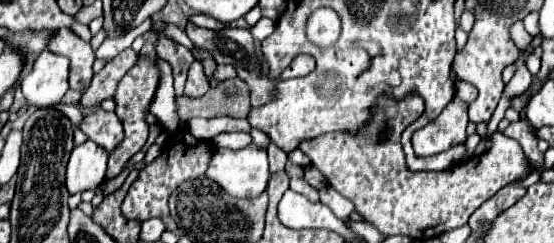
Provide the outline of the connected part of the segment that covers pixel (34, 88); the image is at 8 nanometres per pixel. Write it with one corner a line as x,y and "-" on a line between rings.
44,50
36,58
34,70
20,84
28,106
44,108
62,100
68,90
68,64
68,58
50,50

